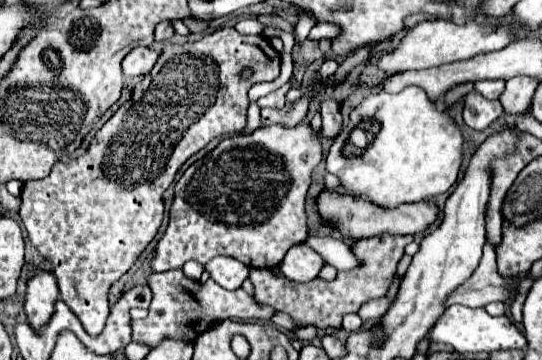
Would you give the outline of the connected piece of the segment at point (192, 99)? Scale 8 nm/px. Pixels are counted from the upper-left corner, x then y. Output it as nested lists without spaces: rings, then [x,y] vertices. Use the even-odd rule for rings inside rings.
[[[218,29],[210,35],[206,35],[204,39],[200,39],[198,43],[184,43],[184,45],[166,45],[162,55],[158,57],[156,65],[152,67],[150,73],[146,73],[142,77],[142,81],[134,87],[132,97],[96,131],[94,139],[90,141],[90,147],[86,151],[86,155],[76,157],[76,159],[62,159],[58,161],[50,175],[40,179],[40,181],[26,181],[22,187],[22,205],[20,205],[20,217],[26,225],[28,237],[32,241],[32,245],[42,253],[42,257],[46,257],[52,267],[54,267],[54,275],[58,279],[58,287],[60,287],[60,295],[62,301],[76,313],[76,317],[82,321],[82,325],[88,329],[90,335],[98,335],[104,329],[106,317],[110,313],[108,307],[108,293],[110,293],[110,285],[120,279],[132,265],[134,261],[140,257],[140,253],[148,247],[148,243],[156,237],[160,223],[164,219],[164,203],[162,203],[162,193],[170,187],[170,183],[174,181],[176,171],[184,165],[184,161],[194,155],[196,151],[204,149],[214,137],[220,135],[232,135],[232,133],[240,133],[246,127],[246,111],[248,111],[248,89],[258,83],[258,81],[274,81],[280,75],[280,55],[274,51],[274,47],[270,45],[270,41],[266,37],[258,37],[258,35],[236,35],[234,29]],[[250,69],[252,75],[248,79],[242,79],[242,71]]]

